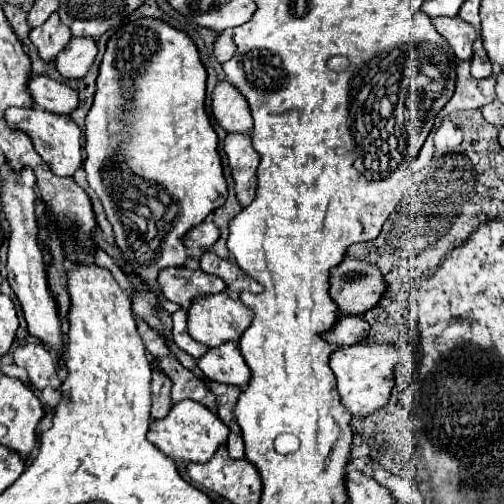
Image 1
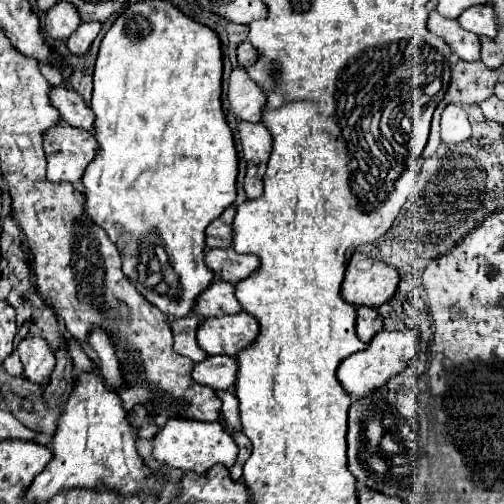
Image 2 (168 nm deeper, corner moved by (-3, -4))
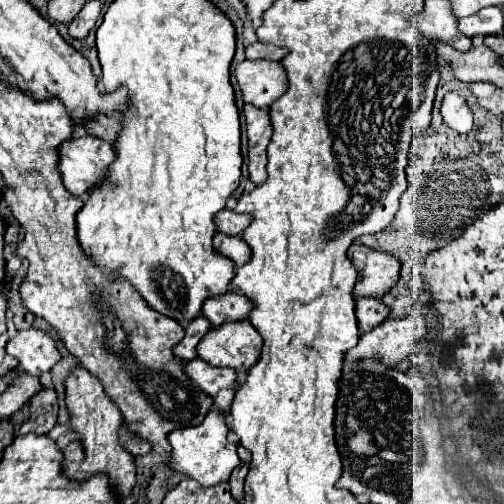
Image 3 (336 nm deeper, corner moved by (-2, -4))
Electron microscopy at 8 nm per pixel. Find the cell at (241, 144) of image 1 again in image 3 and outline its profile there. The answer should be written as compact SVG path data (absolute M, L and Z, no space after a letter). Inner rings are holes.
M245 104L245 124L249 138L249 176L255 186L267 180L267 146L273 136L273 128L269 122L267 110L253 108Z

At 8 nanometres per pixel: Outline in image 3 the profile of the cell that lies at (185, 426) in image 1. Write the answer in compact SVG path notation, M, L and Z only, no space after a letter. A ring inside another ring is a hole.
M213 410L207 414L205 422L199 426L173 430L169 436L171 452L167 458L167 466L175 472L183 472L189 478L201 482L201 486L213 486L219 482L227 482L233 468L241 462L237 454L237 446L229 442L229 428L225 422L225 414L221 410Z

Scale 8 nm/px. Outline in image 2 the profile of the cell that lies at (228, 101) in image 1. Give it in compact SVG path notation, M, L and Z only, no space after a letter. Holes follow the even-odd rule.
M242 66L234 68L230 74L228 100L230 100L230 110L240 120L248 120L248 122L262 120L266 94L260 86L256 86L256 82L248 76L246 68L242 68Z

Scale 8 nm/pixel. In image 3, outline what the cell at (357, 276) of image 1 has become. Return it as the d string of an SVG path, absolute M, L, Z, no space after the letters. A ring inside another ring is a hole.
M353 246L349 260L359 268L353 296L383 298L399 280L399 262L385 252L371 250L367 246Z

